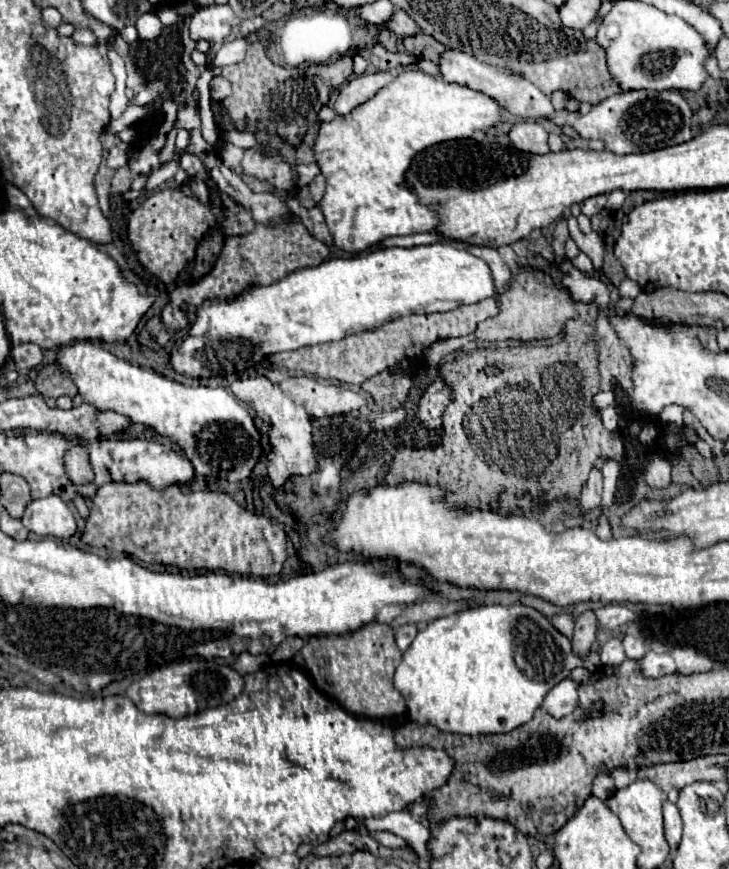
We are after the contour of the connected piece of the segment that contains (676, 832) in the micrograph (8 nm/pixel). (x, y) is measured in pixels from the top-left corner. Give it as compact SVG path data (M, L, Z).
M668 800L664 802L664 830L666 830L666 840L668 840L670 848L676 848L680 844L680 836L682 836L682 818L680 818L676 804L672 804Z

